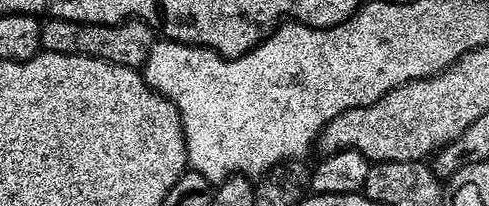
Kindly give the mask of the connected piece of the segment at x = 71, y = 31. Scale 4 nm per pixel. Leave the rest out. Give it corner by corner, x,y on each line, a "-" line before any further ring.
49,17
42,24
41,50
58,55
78,55
94,61
118,63
122,67
139,70
150,55
154,30
146,22
129,19
118,25
95,25
85,21
67,21

